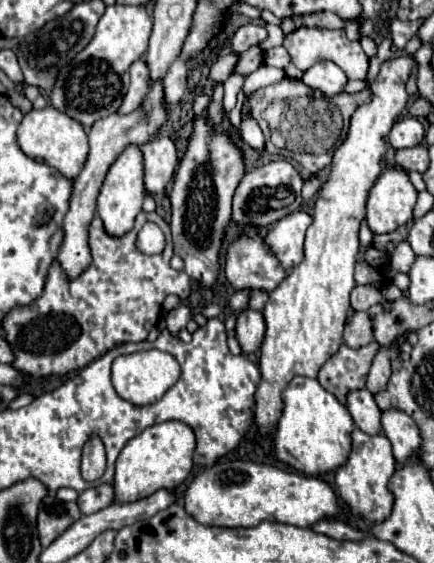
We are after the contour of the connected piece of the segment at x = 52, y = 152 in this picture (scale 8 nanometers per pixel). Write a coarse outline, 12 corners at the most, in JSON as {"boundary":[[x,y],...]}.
{"boundary":[[54,109],[26,113],[18,145],[70,179],[88,157],[82,123]]}

